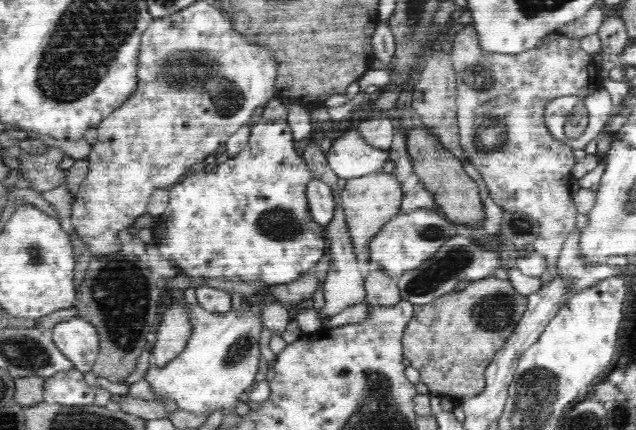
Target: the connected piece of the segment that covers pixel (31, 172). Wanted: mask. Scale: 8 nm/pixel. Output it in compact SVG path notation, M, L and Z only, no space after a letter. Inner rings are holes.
M46 148L44 154L28 154L20 152L18 162L20 163L19 174L30 182L30 188L36 192L52 190L57 186L65 184L66 171L60 169L65 155L56 148Z

